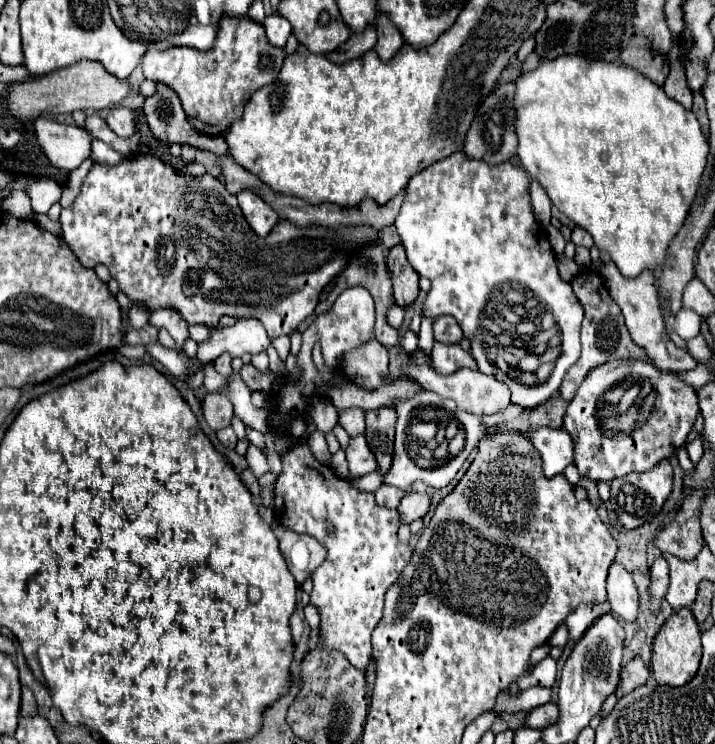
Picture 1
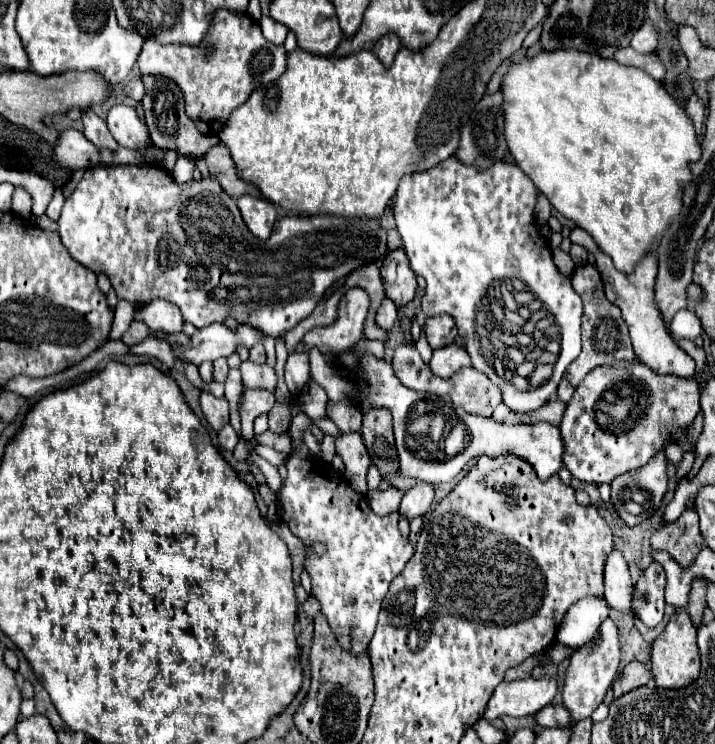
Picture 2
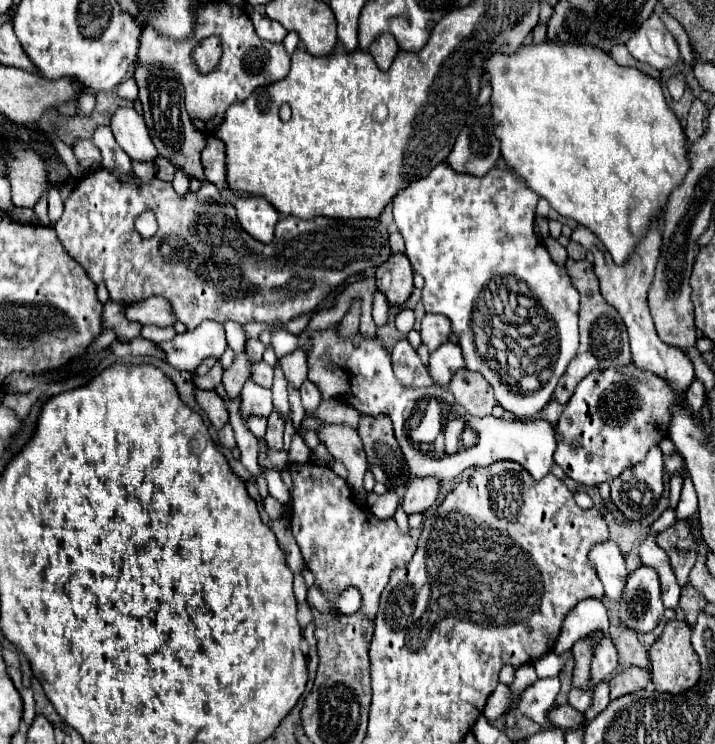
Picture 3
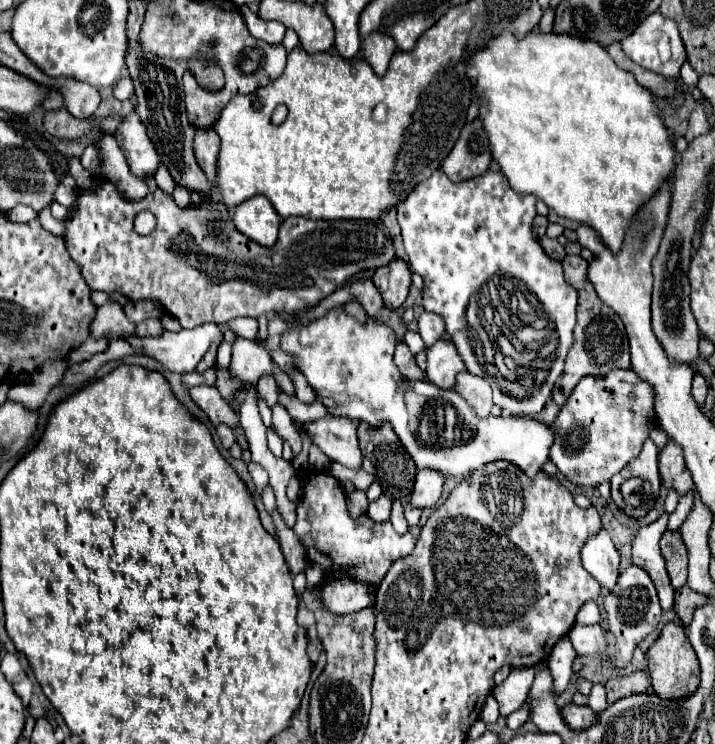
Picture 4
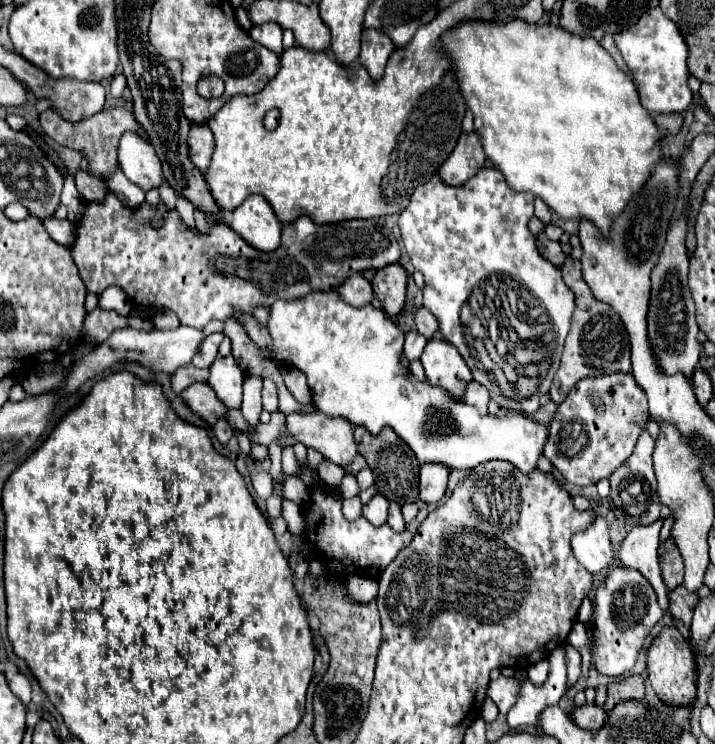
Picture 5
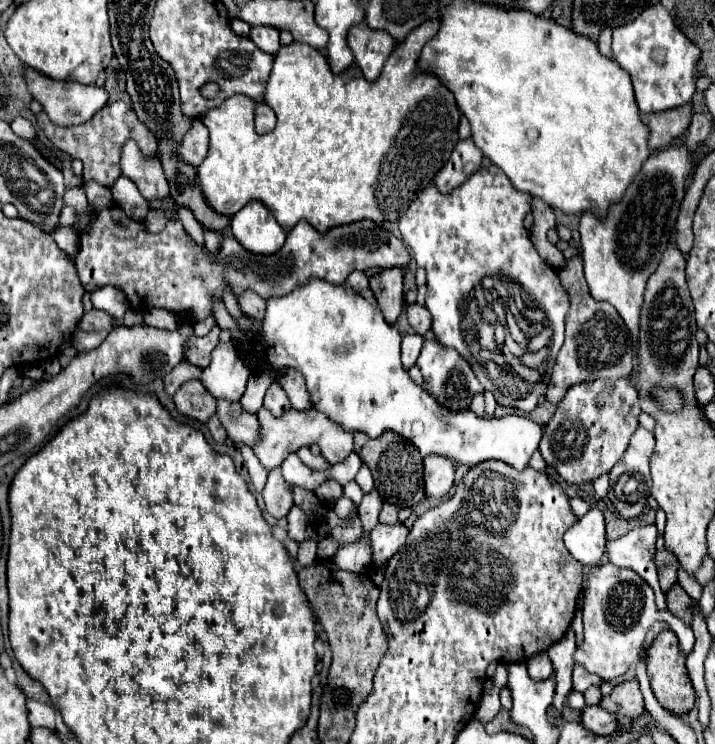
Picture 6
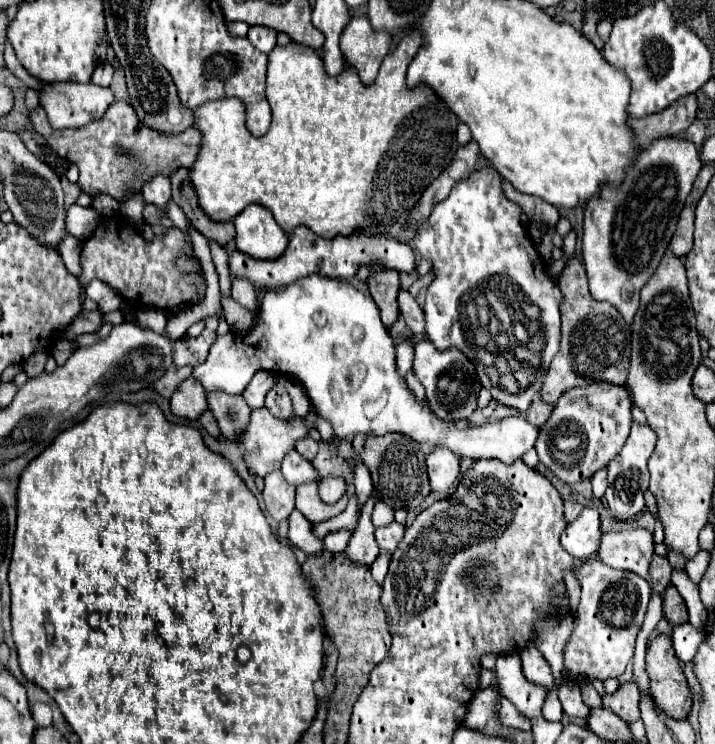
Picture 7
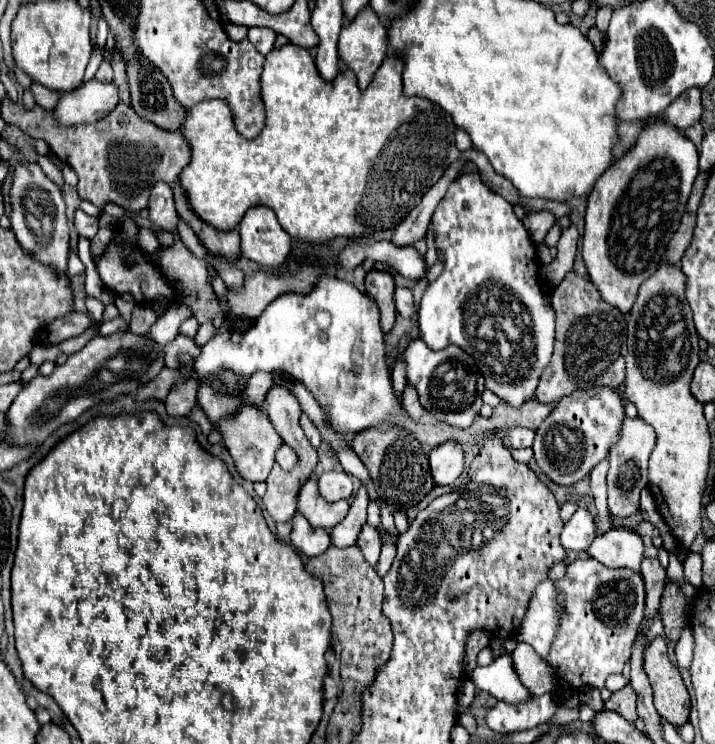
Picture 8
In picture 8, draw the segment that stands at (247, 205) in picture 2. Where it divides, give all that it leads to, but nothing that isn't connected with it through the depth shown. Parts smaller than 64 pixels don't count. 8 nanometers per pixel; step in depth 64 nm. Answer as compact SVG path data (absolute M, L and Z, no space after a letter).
M252 206L238 224L240 254L262 268L278 268L286 262L292 238L282 230L268 206Z

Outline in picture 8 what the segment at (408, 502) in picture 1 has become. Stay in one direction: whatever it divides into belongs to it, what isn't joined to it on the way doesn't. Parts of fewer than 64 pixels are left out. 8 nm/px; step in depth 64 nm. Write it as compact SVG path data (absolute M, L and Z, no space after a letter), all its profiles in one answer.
M454 440L436 446L428 458L430 458L430 472L436 486L452 484L464 470L464 452Z

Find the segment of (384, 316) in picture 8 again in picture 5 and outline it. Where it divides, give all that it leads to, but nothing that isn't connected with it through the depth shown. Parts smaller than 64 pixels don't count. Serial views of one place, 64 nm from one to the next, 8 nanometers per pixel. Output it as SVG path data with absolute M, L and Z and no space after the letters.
M402 264L384 266L374 274L372 288L388 316L396 316L402 310L406 300L406 284L408 272L402 268Z

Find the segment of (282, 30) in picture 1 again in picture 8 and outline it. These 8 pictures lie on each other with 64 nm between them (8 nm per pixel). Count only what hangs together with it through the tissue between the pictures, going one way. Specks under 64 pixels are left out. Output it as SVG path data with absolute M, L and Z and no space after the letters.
M250 28L248 30L248 40L256 46L256 50L260 54L268 54L274 48L274 40L276 40L276 32L272 32L270 28Z

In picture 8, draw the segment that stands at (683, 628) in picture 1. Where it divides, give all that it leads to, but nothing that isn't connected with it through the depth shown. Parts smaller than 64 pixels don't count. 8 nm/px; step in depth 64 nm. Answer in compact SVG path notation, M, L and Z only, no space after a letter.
M656 636L644 650L644 672L654 690L654 706L672 726L688 722L690 696L678 668L668 658L666 640Z

